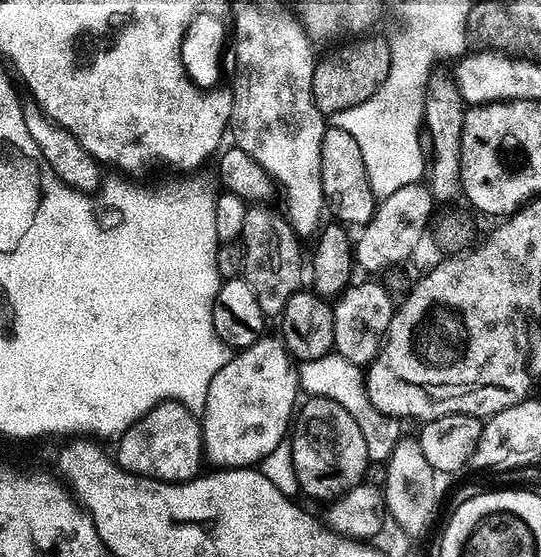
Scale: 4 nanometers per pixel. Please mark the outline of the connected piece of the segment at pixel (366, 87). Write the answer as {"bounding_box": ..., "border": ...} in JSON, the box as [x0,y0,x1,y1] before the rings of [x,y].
{"bounding_box":[313,35,391,115],"border":[[[363,35],[358,39],[351,39],[348,45],[343,45],[340,49],[335,49],[332,53],[327,53],[318,58],[313,71],[313,103],[325,115],[334,115],[345,111],[349,107],[357,107],[365,103],[385,82],[391,65],[390,47],[386,36],[371,37],[373,35]]]}

